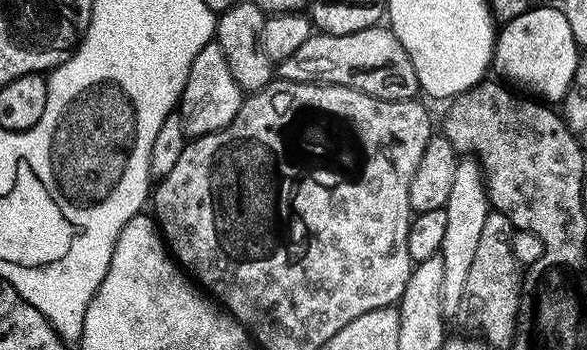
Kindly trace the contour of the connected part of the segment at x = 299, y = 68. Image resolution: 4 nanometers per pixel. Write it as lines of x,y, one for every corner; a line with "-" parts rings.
385,27
342,37
314,35
291,55
291,59
280,62
279,77
297,85
347,87
380,101
412,101
421,93
419,75
415,75
415,67
407,51
403,51
403,43

